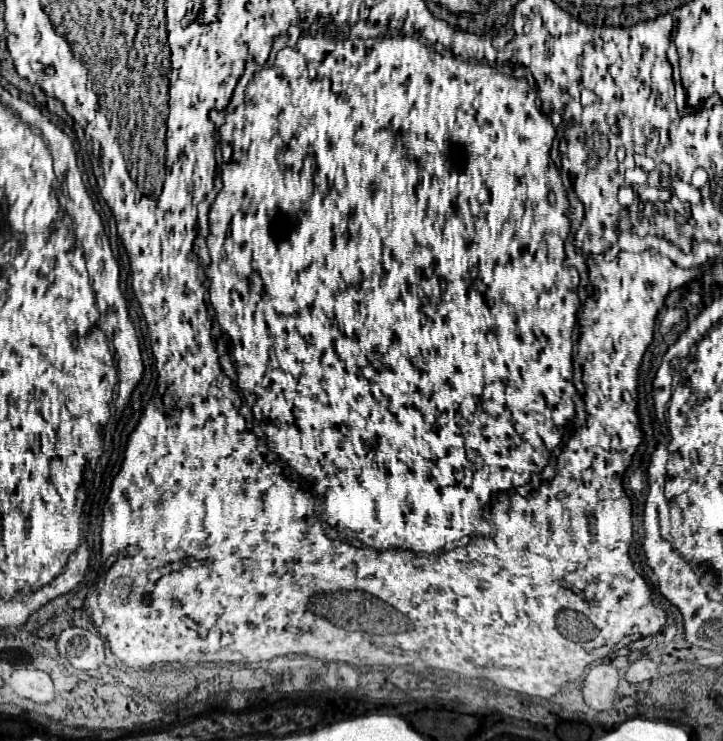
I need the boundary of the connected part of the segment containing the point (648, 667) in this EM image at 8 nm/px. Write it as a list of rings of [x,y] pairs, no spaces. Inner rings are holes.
[[[648,659],[634,661],[630,665],[630,669],[626,671],[626,679],[630,683],[642,683],[642,681],[656,679],[656,677],[658,677],[658,665],[654,661],[648,661]]]

